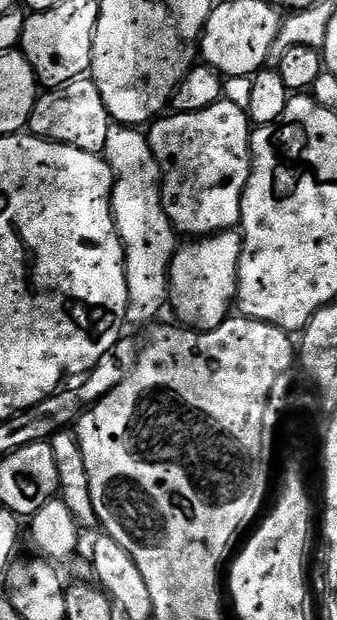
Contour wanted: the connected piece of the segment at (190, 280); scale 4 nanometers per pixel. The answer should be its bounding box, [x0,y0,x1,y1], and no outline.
[168,230,241,332]

